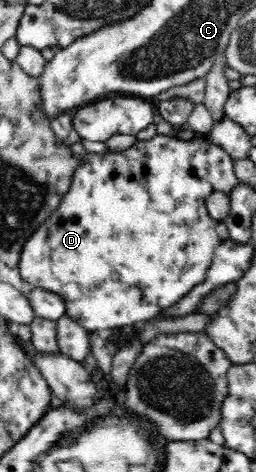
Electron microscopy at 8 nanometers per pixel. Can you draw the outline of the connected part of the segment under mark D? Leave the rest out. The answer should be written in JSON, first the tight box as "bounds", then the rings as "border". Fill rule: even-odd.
{"bounds":[16,135,239,335],"border":[[[156,135],[156,138],[149,141],[138,140],[132,147],[123,151],[107,153],[85,151],[79,157],[80,165],[76,167],[76,173],[71,177],[71,186],[63,195],[62,203],[49,215],[49,218],[41,223],[32,237],[24,243],[16,268],[20,277],[28,285],[59,295],[65,305],[65,315],[72,319],[76,325],[82,327],[89,334],[104,335],[105,332],[112,329],[124,328],[128,325],[132,326],[136,322],[153,319],[156,314],[174,305],[195,285],[205,280],[215,249],[221,243],[221,239],[216,233],[216,222],[206,210],[204,199],[213,191],[230,192],[239,182],[239,179],[234,172],[235,163],[232,157],[228,156],[226,151],[218,145],[207,140],[204,141],[204,139],[188,141],[176,137]]]}

